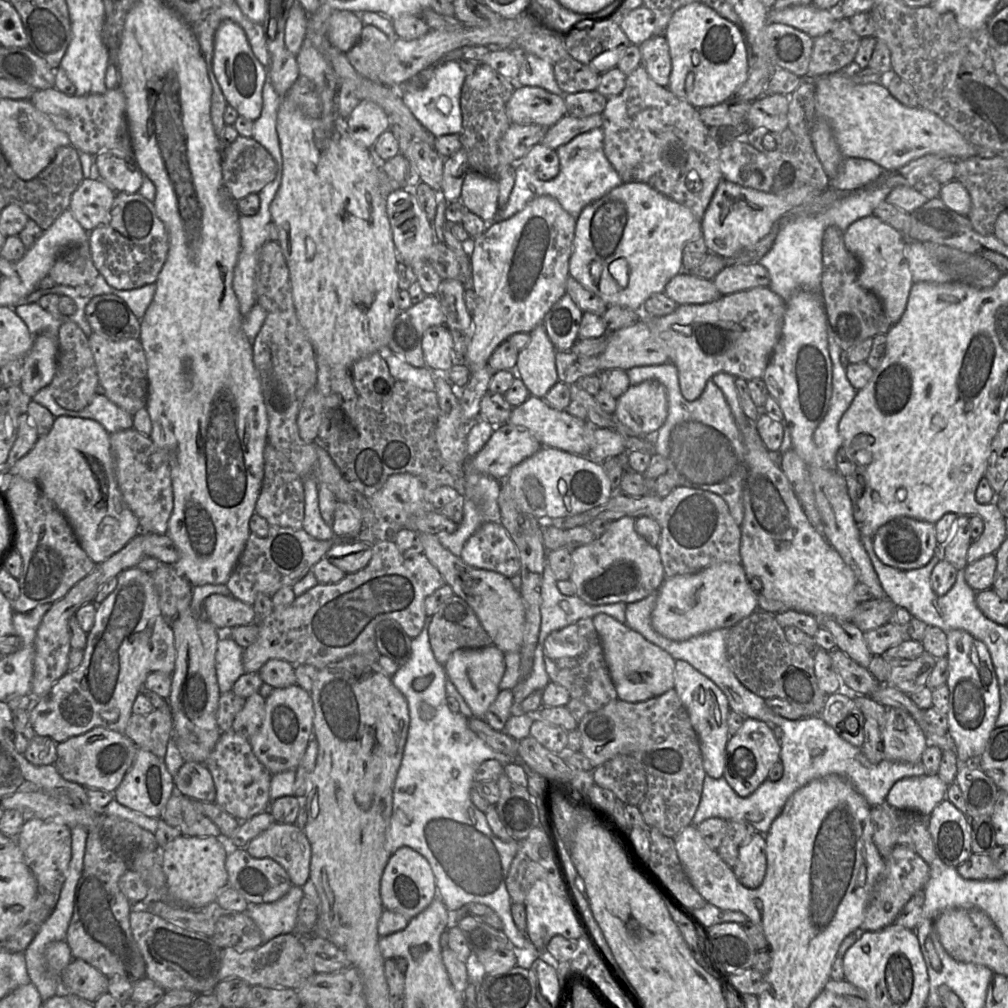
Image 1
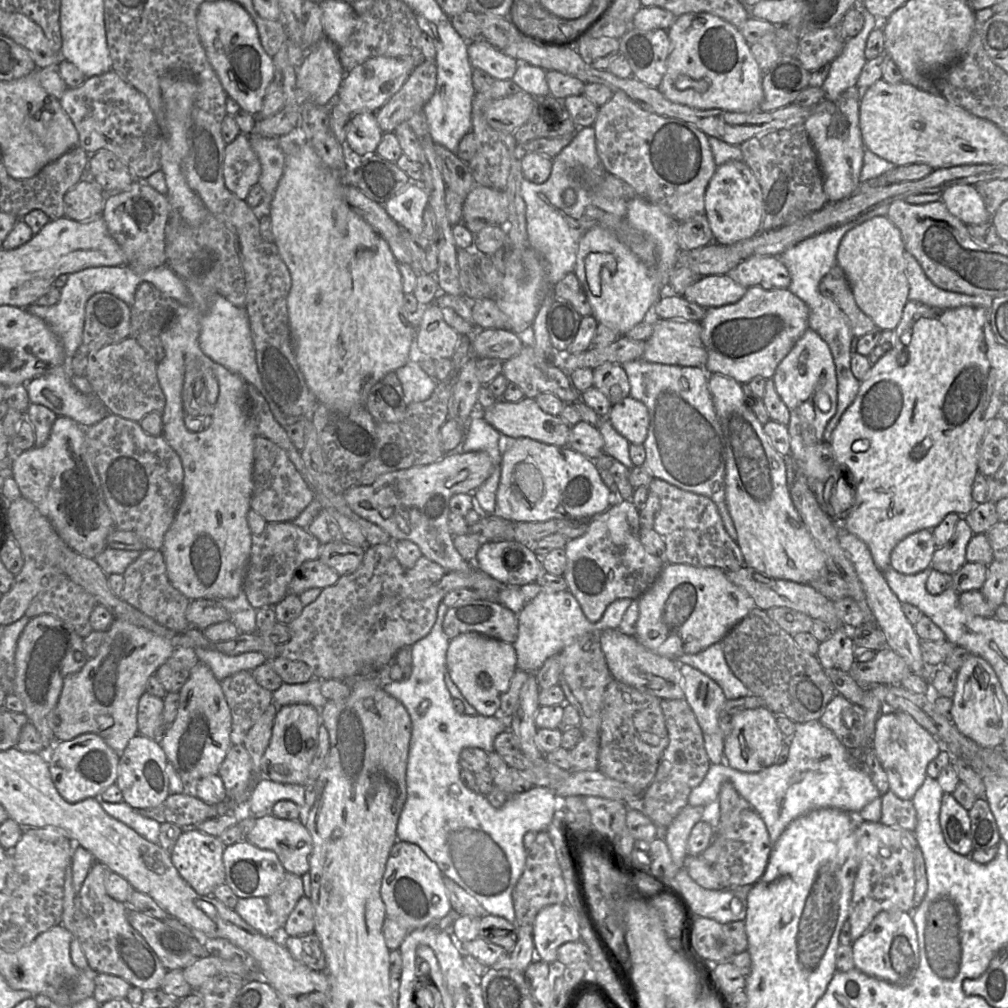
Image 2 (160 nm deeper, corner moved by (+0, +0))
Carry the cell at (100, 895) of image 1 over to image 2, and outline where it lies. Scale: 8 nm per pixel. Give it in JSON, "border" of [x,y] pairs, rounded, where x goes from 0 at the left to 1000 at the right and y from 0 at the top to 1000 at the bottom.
{"border":[[[94,854],[73,894],[74,929],[85,952],[96,965],[120,969],[130,978],[142,983],[157,982],[167,964],[156,946],[140,927],[126,913],[127,898],[109,890],[104,882],[104,871],[109,863]]]}

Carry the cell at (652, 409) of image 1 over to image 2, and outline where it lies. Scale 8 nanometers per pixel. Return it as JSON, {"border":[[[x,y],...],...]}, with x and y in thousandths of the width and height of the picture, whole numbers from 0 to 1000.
{"border":[[[623,393],[607,402],[601,415],[625,440],[639,439],[645,418],[643,407],[636,398]]]}

